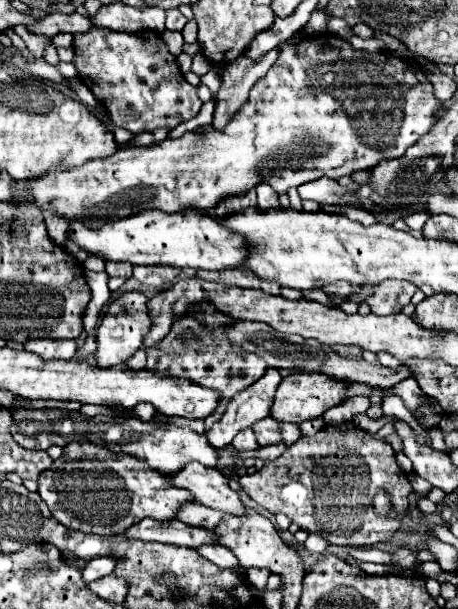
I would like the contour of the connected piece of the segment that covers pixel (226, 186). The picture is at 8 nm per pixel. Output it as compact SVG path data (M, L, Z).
M317 36L311 40L303 40L297 46L289 46L285 44L279 52L277 62L269 68L269 72L257 80L257 84L251 88L249 100L245 102L245 108L241 108L241 112L237 112L237 116L233 116L229 120L229 124L223 130L217 130L213 126L207 128L199 128L193 132L185 132L181 138L165 138L159 144L151 144L151 146L129 146L129 148L119 148L113 156L107 158L97 158L97 160L87 160L85 164L81 164L81 168L57 168L57 172L53 172L53 168L41 176L41 180L27 180L27 182L17 182L17 190L25 192L29 188L29 196L19 200L19 202L27 202L33 204L41 210L49 210L55 216L67 218L69 222L73 220L87 220L87 218L105 218L105 220L119 220L121 216L133 216L137 212L143 212L145 208L157 208L163 212L179 212L185 208L199 208L199 210L213 210L221 200L231 198L231 196L241 196L245 192L249 192L251 188L255 188L261 182L267 182L277 194L285 194L289 188L297 188L305 182L317 180L321 176L339 180L341 176L359 172L359 170L367 170L373 168L375 164L379 164L381 160L391 160L391 158L401 158L405 148L413 146L425 132L429 132L429 128L435 124L435 110L441 108L441 102L433 96L433 88L427 80L427 74L423 72L423 68L419 64L413 66L413 60L405 60L405 58L397 58L391 52L381 52L381 54L371 54L365 50L355 50L347 40L337 38L337 36Z

